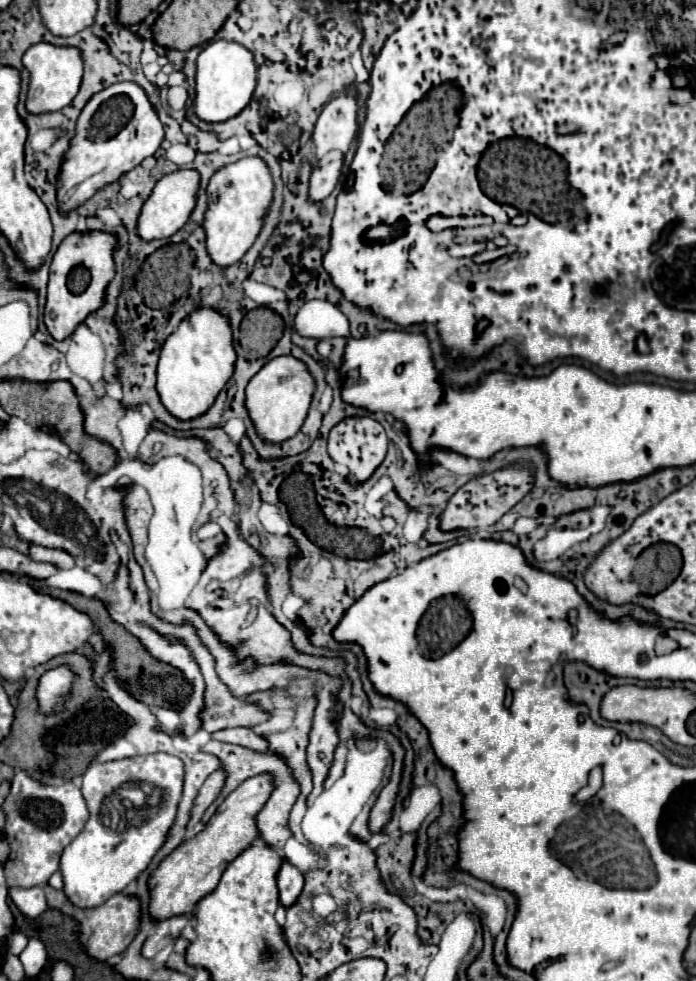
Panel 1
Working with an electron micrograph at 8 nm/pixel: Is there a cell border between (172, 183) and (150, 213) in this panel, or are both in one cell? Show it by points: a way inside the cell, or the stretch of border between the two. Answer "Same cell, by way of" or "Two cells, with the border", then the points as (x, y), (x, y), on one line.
Same cell, by way of (160, 200)

